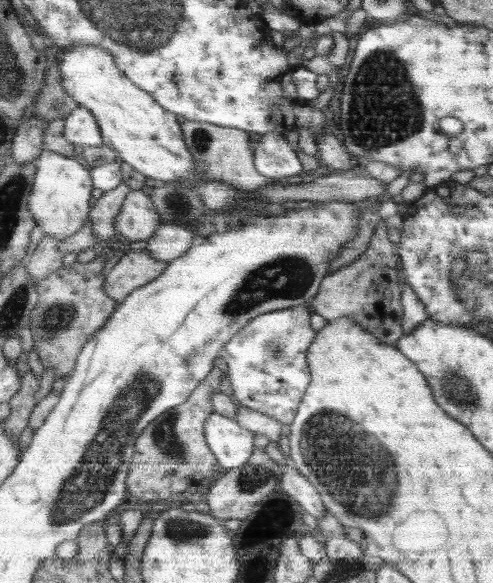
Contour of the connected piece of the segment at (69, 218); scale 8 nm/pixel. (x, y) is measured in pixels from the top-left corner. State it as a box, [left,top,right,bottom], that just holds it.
[28,150,92,242]

